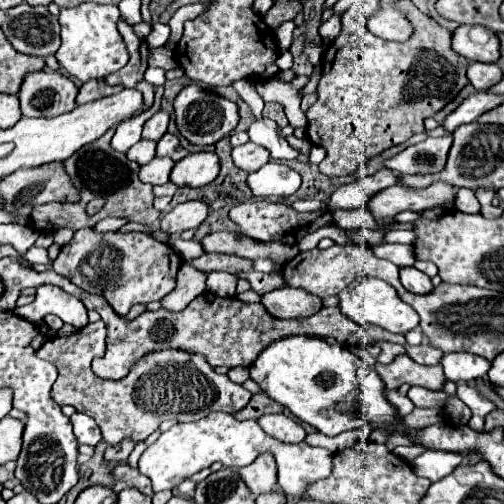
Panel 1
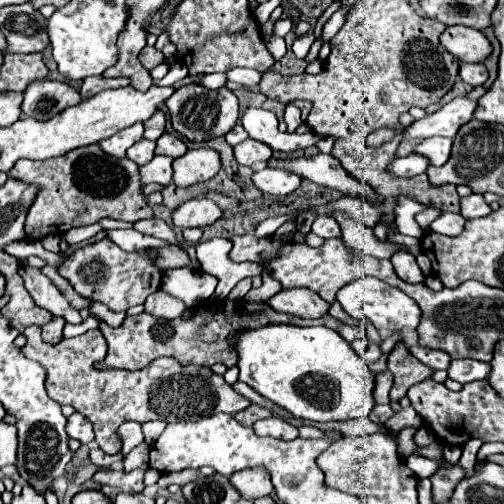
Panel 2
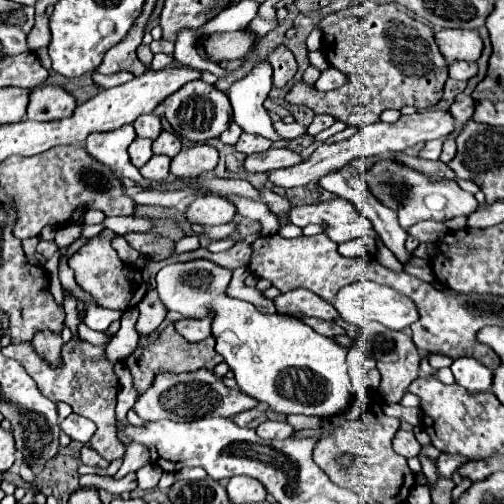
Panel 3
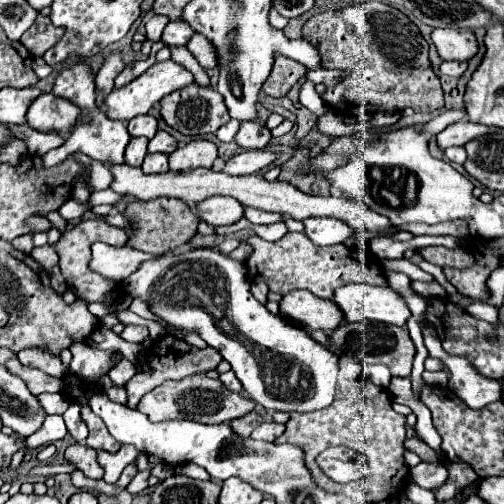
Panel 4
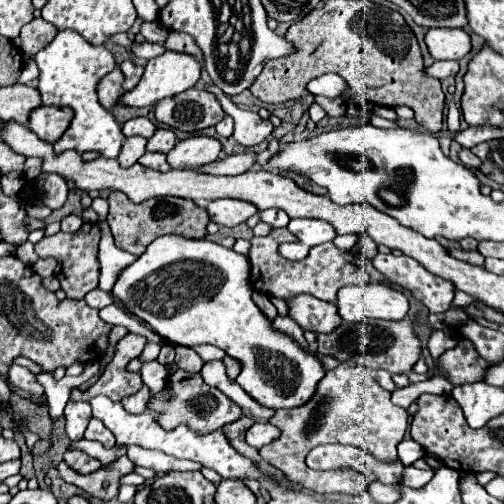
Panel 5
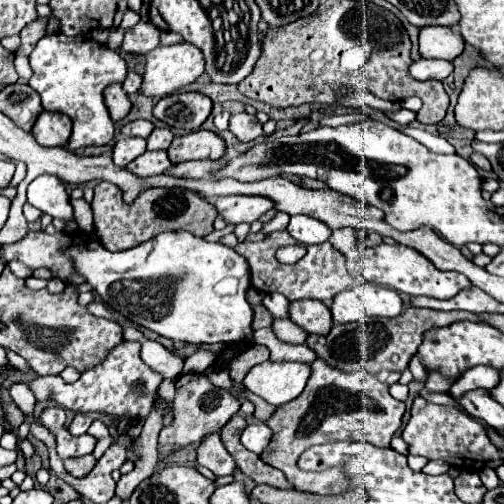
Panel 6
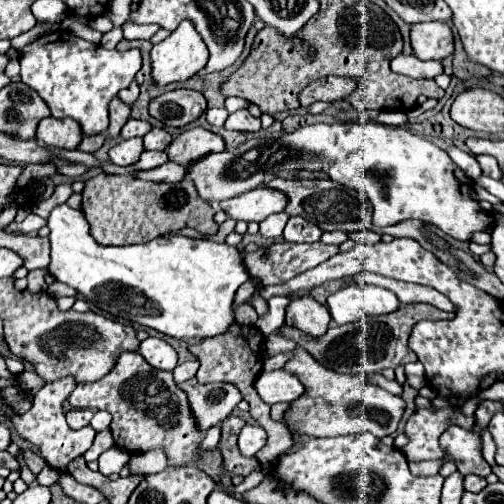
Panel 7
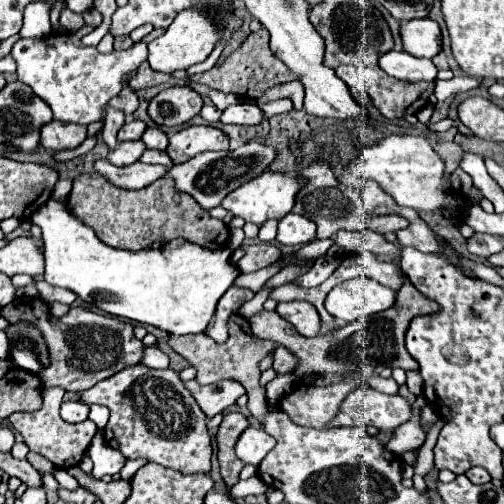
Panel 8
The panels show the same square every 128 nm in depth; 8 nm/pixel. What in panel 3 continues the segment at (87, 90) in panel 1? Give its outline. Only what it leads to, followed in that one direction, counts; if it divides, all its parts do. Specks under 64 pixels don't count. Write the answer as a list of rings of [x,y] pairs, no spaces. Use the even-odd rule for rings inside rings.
[[[94,72],[92,74],[92,82],[100,88],[114,88],[114,86],[120,86],[120,84],[126,84],[130,82],[134,76],[130,72],[118,72],[118,74],[110,74],[110,76],[104,76],[100,72]]]

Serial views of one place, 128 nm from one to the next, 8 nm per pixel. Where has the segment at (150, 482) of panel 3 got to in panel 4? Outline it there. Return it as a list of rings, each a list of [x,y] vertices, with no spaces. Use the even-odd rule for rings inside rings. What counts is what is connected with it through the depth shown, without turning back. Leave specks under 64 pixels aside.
[[[140,470],[136,476],[134,476],[134,480],[128,484],[128,492],[130,494],[138,494],[138,492],[142,492],[142,490],[146,490],[148,488],[148,478],[150,478],[150,470]]]

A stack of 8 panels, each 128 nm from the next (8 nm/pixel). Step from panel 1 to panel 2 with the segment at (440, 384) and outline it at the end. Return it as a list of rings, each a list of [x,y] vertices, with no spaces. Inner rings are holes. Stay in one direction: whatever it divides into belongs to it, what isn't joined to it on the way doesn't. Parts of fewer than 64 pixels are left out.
[[[396,344],[387,359],[387,368],[392,372],[393,385],[389,396],[391,400],[399,401],[412,385],[432,376],[432,368],[416,360],[404,344]]]

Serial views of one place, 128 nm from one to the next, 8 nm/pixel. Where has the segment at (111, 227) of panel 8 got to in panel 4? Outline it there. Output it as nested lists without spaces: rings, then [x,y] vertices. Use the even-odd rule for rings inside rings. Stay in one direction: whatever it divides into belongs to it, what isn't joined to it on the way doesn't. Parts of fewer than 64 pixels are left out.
[[[156,198],[152,202],[132,202],[126,210],[128,220],[134,226],[128,246],[134,246],[148,254],[166,254],[186,244],[196,234],[196,214],[178,198]]]

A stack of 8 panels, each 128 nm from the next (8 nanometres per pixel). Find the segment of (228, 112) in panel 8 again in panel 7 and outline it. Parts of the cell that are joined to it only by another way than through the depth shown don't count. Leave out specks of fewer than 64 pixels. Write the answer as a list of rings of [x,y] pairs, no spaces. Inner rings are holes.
[[[240,110],[228,116],[224,128],[238,130],[238,132],[258,132],[260,130],[260,118],[254,118],[248,110]]]

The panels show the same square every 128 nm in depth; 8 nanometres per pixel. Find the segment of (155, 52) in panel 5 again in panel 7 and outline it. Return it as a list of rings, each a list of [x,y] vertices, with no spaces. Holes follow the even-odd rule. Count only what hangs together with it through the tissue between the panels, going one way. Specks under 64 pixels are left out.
[[[126,22],[122,26],[124,30],[124,38],[126,40],[150,40],[160,26],[158,24],[136,24],[136,22]]]

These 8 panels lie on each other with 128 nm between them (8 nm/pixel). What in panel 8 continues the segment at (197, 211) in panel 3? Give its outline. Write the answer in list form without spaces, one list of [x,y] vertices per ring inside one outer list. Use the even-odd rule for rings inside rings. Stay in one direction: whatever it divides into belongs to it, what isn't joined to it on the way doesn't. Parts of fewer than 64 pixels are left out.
[[[262,172],[256,180],[250,180],[248,184],[236,188],[236,192],[230,192],[224,200],[222,200],[222,208],[226,208],[230,214],[244,218],[246,222],[254,222],[254,224],[264,224],[270,218],[284,218],[286,214],[290,214],[292,206],[294,206],[294,196],[296,192],[304,186],[304,180],[300,180],[298,176],[290,176],[290,174],[282,174],[282,172]]]

